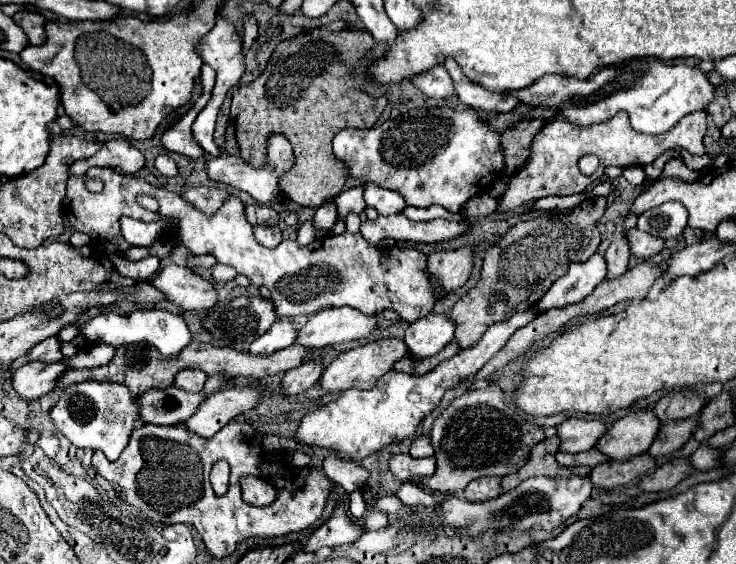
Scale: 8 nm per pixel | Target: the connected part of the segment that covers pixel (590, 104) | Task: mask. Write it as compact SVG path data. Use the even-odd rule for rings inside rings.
M638 58L618 66L602 68L586 80L562 74L544 76L536 80L532 86L510 94L518 96L522 104L558 108L562 116L566 116L570 122L578 126L604 122L616 112L624 110L628 112L630 124L636 132L662 134L670 130L682 116L696 110L706 110L706 106L714 102L716 86L712 86L708 82L708 76L696 66L686 64L666 66L656 58Z

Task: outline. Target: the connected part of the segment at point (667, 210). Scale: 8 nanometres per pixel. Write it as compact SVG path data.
M664 202L658 208L650 208L638 216L638 228L644 232L672 240L682 234L688 222L688 212L680 202Z

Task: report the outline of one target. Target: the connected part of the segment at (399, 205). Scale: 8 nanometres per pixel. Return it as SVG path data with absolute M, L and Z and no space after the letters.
M366 184L364 200L366 200L368 206L374 206L384 216L398 214L398 212L402 212L406 208L406 200L402 198L402 194L398 194L394 190L380 188L376 184Z

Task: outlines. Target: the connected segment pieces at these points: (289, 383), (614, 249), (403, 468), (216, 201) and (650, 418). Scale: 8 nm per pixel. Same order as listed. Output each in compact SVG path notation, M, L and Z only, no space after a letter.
M306 360L300 366L296 366L284 374L280 392L284 396L300 394L300 392L308 390L310 386L314 386L318 382L318 378L322 376L322 372L324 372L324 364L320 360Z
M626 214L614 228L614 238L610 242L610 248L606 250L604 258L608 264L608 278L616 278L620 276L620 272L628 270L628 262L630 262L630 246L626 240L626 232L630 228L636 226L636 216L634 214Z
M396 454L390 458L390 470L392 474L402 480L402 482L410 482L414 478L428 478L436 472L436 458L428 456L428 458L412 458L410 454Z
M202 186L202 188L190 188L190 190L186 190L186 192L182 194L182 198L184 198L190 206L198 208L200 212L206 212L208 216L214 214L214 212L218 212L218 208L228 200L228 196L230 196L230 194L228 194L226 190L206 188L206 186Z
M636 410L620 418L596 444L600 452L614 460L628 460L638 452L646 452L660 428L658 416L650 410Z

